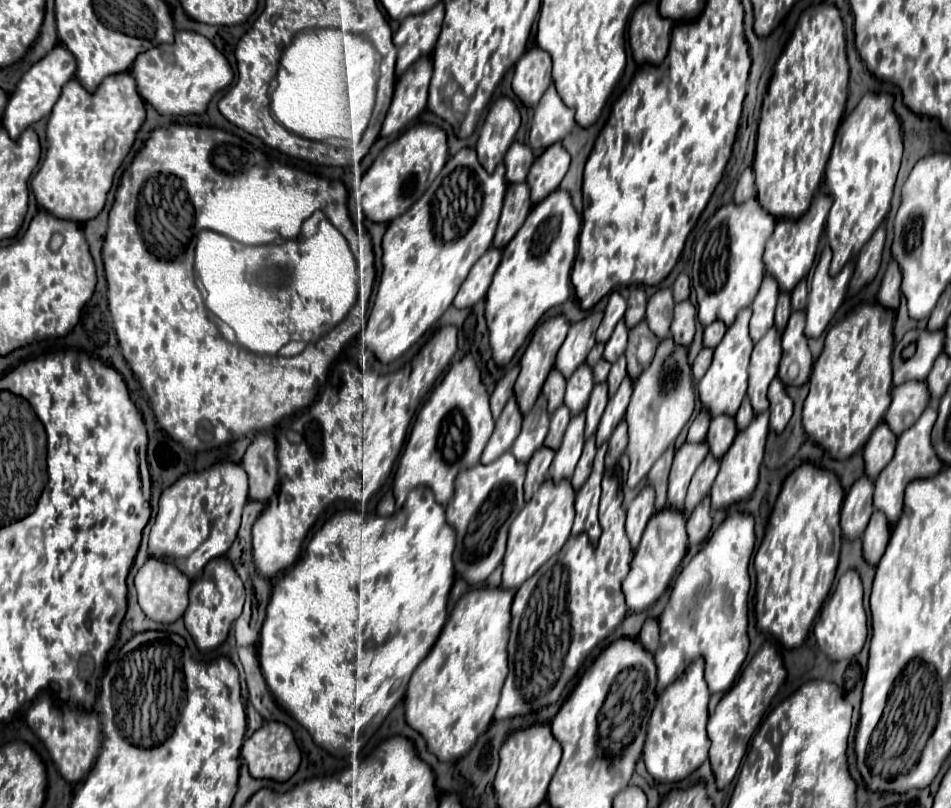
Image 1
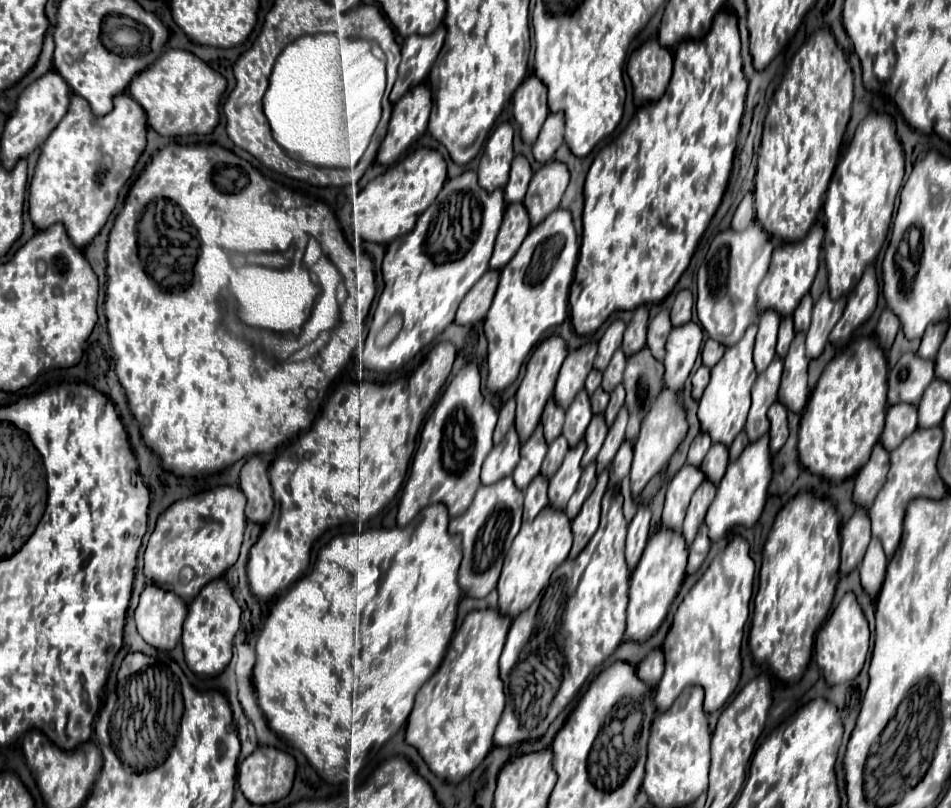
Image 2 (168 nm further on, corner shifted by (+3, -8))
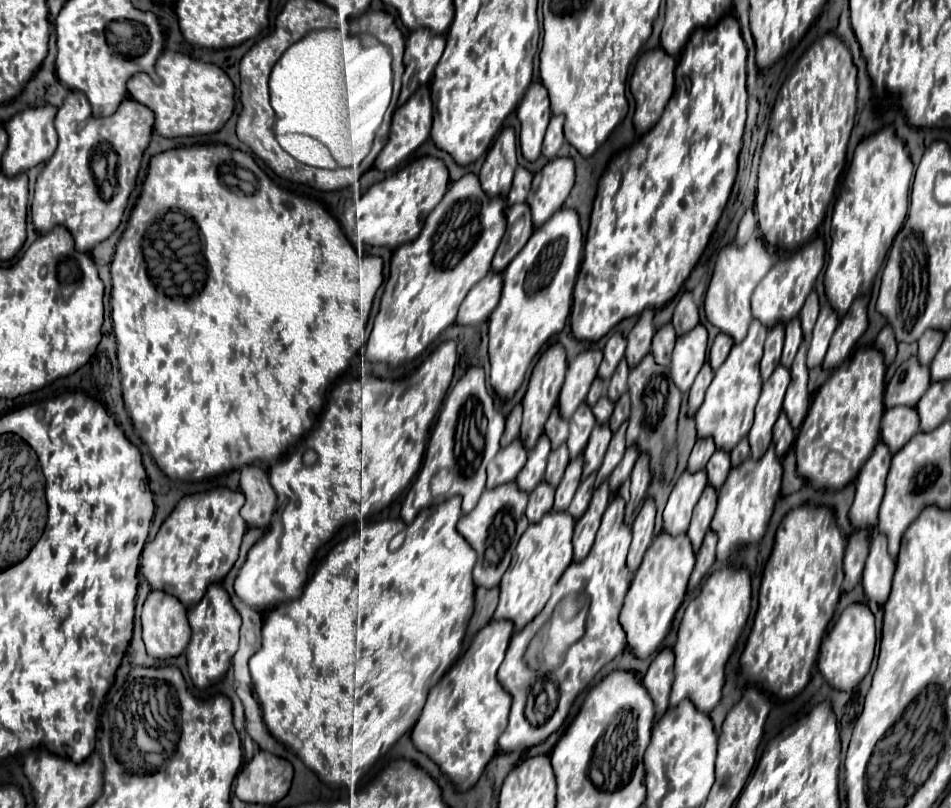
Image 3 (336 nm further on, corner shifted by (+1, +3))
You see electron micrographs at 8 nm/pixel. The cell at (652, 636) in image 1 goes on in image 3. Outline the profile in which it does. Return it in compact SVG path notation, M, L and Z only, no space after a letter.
M665 648L651 662L643 684L655 702L655 720L659 720L669 708L669 692L673 686L673 650Z

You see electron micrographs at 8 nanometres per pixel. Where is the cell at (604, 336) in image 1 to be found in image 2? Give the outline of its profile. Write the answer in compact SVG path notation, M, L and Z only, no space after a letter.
M615 319L615 321L607 327L605 335L603 335L601 341L599 341L599 351L597 351L597 357L595 357L595 369L601 369L601 371L603 371L603 369L609 365L613 351L621 347L623 331L625 331L625 323L623 323L621 319Z

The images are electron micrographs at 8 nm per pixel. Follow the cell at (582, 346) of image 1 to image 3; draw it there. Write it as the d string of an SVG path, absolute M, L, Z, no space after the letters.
M585 350L569 364L567 378L565 378L561 396L559 396L561 418L569 420L573 416L573 412L579 408L579 404L585 402L587 392L589 392L593 380L597 378L601 360L603 360L601 350Z

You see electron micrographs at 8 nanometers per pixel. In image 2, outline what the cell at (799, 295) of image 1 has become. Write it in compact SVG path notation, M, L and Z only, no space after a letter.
M805 295L799 303L799 307L793 313L793 321L795 321L795 331L807 331L809 323L811 323L811 307L813 307L813 299L811 295Z

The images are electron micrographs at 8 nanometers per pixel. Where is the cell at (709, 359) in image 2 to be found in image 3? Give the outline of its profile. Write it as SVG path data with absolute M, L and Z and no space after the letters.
M717 334L711 350L709 350L709 364L713 370L717 370L729 356L731 352L731 346L733 346L733 338L727 336L727 334Z

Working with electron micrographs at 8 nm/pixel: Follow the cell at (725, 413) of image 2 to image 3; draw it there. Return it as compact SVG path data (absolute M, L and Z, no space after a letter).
M753 320L747 338L731 348L729 358L715 372L705 402L695 416L697 438L713 438L717 448L723 452L731 452L739 444L739 440L749 434L749 428L753 426L753 410L761 394L759 362L763 356L765 338L767 338L767 328L759 320Z

